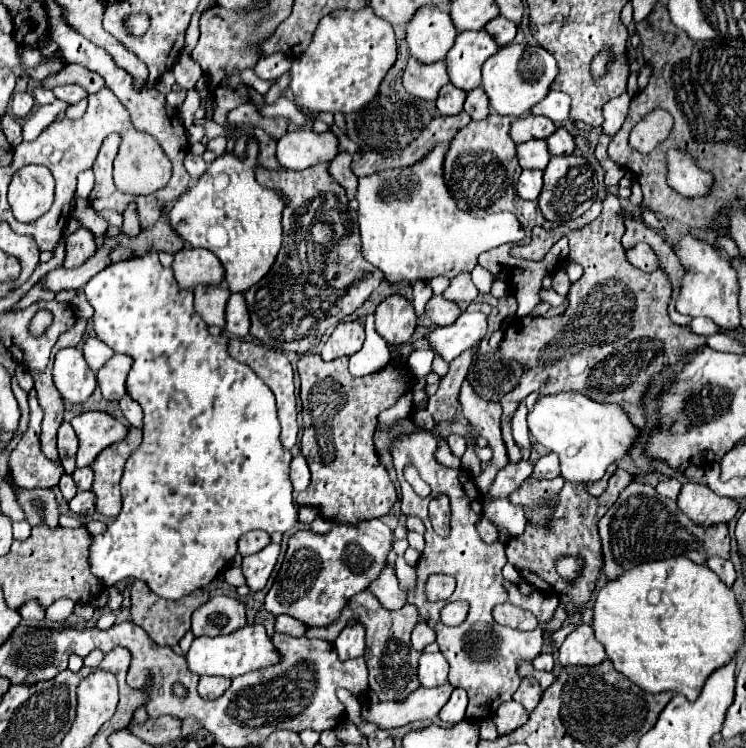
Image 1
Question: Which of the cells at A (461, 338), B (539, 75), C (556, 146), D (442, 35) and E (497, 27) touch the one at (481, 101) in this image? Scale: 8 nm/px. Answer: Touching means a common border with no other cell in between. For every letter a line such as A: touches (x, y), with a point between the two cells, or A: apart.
A: apart
B: touches (487, 98)
C: apart
D: apart
E: apart

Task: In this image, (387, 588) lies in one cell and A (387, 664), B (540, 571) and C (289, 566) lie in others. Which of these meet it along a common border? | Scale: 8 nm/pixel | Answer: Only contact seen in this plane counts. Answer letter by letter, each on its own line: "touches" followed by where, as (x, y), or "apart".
A: touches (380, 602)
B: apart
C: touches (377, 575)

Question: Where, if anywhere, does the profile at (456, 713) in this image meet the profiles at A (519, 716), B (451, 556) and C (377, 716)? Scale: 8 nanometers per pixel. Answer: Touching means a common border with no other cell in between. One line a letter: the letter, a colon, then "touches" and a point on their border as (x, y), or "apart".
A: apart
B: touches (467, 698)
C: touches (446, 702)

